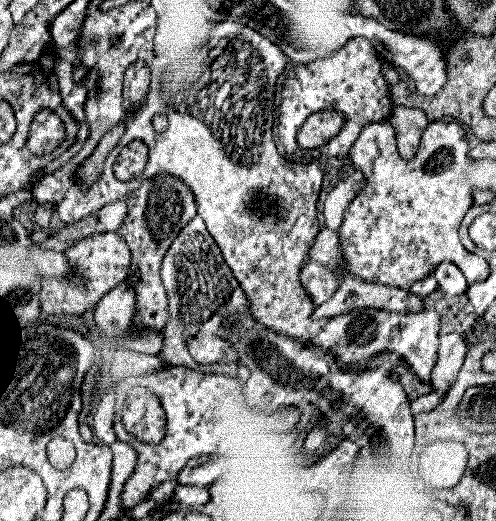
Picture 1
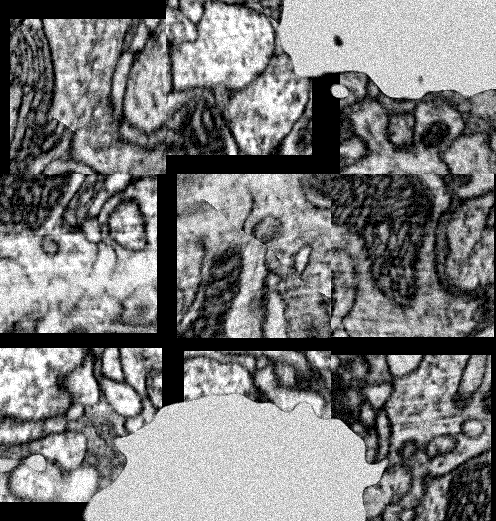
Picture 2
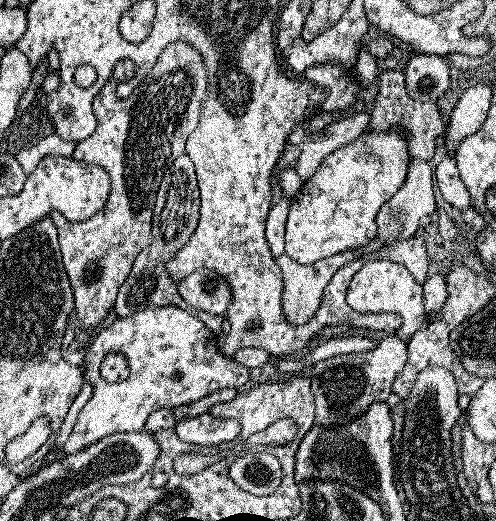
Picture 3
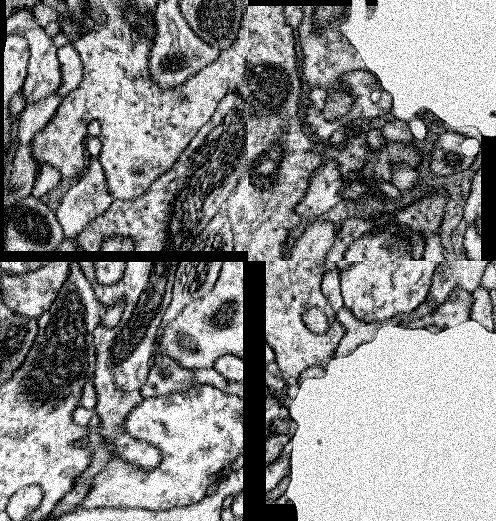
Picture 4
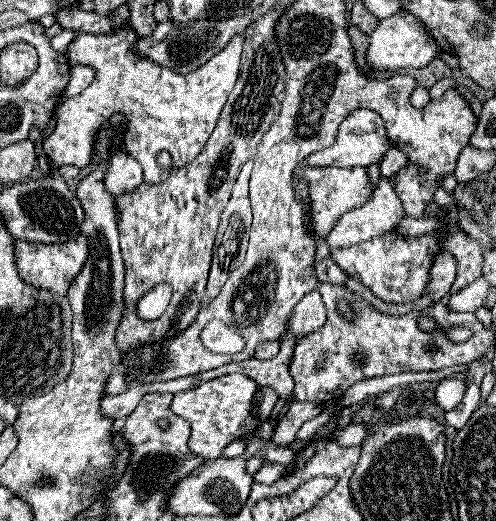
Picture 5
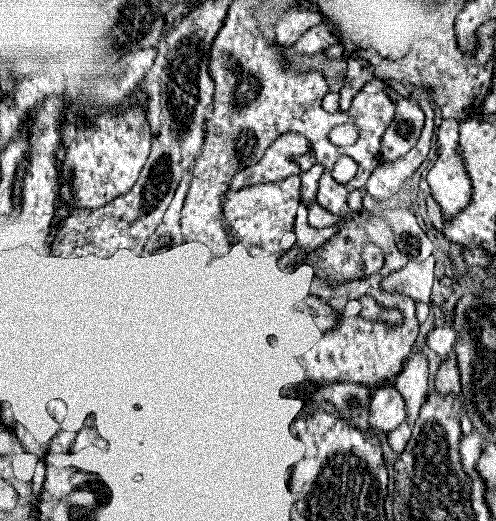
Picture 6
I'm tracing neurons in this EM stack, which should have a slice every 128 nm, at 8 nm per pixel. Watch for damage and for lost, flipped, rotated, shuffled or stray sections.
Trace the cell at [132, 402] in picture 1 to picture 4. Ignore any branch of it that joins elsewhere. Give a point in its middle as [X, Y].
[165, 221]

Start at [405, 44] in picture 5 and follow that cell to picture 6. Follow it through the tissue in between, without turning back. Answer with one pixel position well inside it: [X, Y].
[317, 38]

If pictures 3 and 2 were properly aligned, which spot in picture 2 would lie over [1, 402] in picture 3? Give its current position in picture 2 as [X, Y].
[10, 260]

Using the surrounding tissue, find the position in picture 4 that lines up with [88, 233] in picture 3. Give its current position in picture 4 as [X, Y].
[116, 308]

